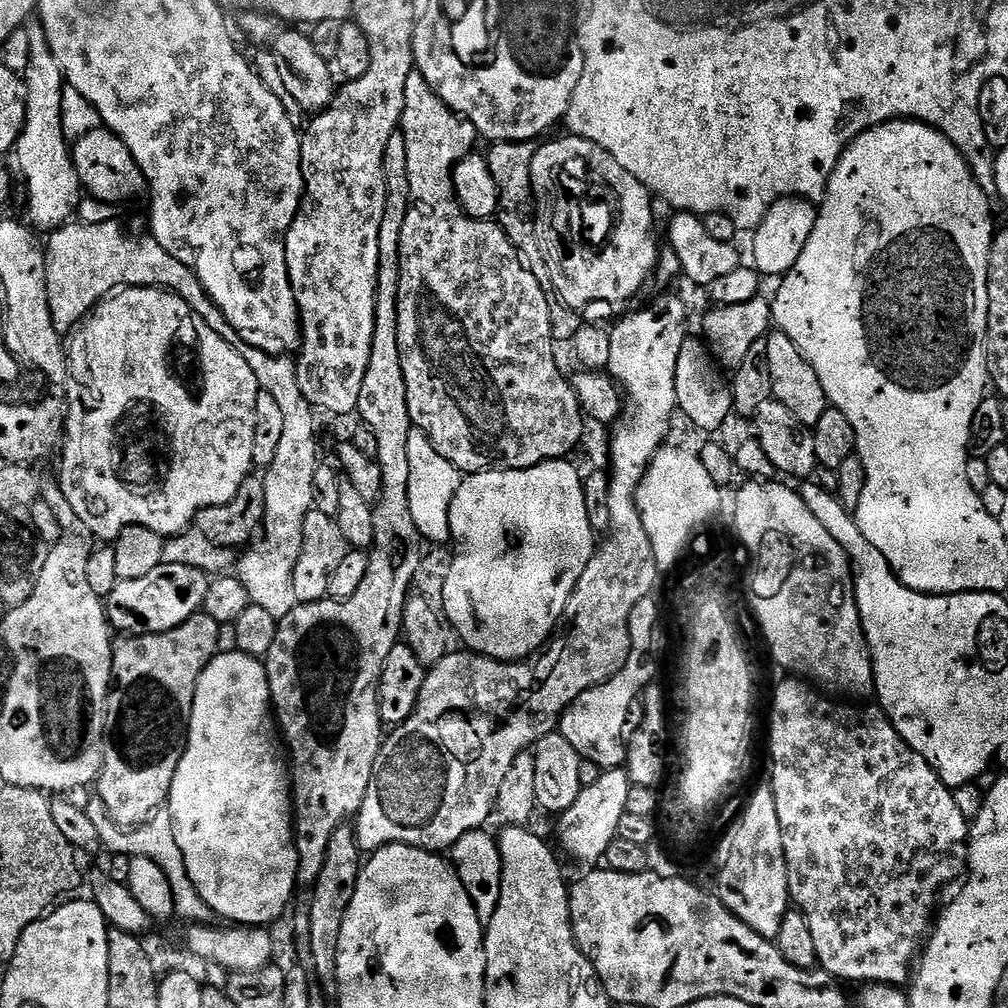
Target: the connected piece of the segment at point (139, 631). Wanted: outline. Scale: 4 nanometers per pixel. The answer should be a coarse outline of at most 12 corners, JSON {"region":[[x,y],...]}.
{"region":[[165,563],[118,580],[109,625],[174,630],[203,609],[209,573]]}

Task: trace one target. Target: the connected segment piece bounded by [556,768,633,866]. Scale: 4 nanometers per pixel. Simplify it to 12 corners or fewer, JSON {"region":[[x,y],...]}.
{"region":[[602,772],[559,813],[556,832],[574,859],[603,861],[618,836],[633,782]]}

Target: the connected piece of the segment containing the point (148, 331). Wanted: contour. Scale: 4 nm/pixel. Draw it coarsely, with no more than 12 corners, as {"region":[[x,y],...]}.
{"region":[[175,292],[71,333],[58,483],[176,536],[253,471],[260,383]]}

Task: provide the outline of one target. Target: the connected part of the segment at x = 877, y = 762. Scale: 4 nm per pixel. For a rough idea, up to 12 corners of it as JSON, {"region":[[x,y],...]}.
{"region":[[772,696],[791,903],[907,985],[967,873],[955,791],[879,707]]}

